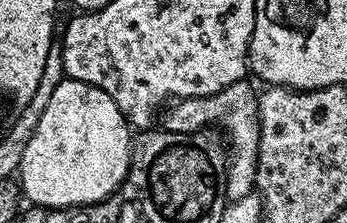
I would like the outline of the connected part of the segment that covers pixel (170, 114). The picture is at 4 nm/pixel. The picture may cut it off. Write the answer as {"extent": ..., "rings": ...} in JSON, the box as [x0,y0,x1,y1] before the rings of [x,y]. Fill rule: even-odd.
{"extent":[159,79,260,202],"rings":[[[244,79],[231,83],[229,87],[209,96],[180,98],[170,104],[159,119],[163,131],[168,133],[202,132],[211,127],[207,125],[217,125],[225,133],[229,139],[229,152],[224,198],[228,202],[250,196],[255,189],[260,141],[259,100],[256,89],[249,82],[250,80]]]}

